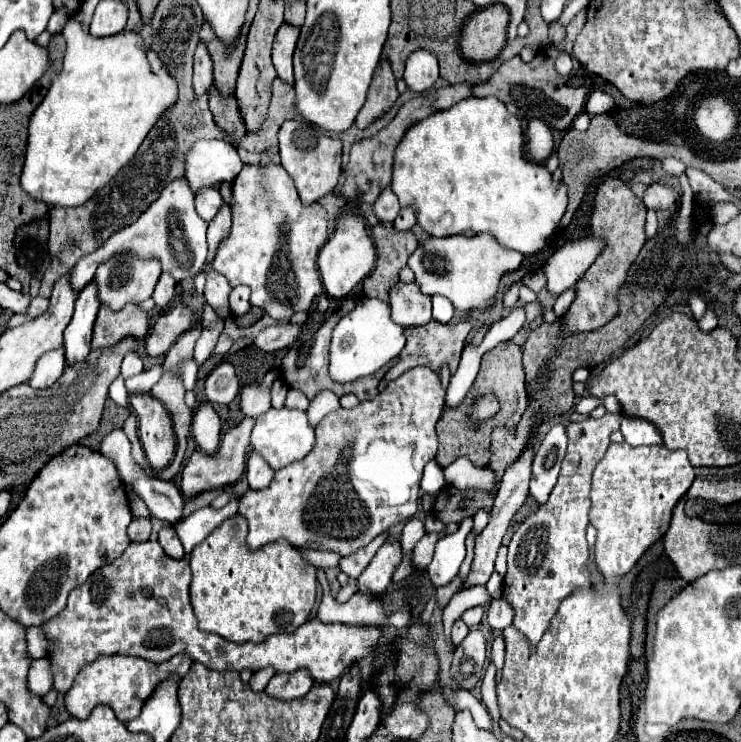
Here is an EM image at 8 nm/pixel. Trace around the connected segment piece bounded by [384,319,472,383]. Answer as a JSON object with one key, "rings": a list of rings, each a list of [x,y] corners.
{"rings":[[[430,321],[426,325],[420,327],[404,327],[404,335],[406,335],[406,349],[400,353],[400,361],[388,369],[388,373],[384,375],[384,381],[390,383],[396,379],[396,375],[402,375],[404,371],[416,367],[416,365],[428,365],[432,371],[436,371],[436,375],[442,373],[442,365],[448,365],[450,375],[454,375],[454,371],[458,369],[460,363],[460,355],[462,349],[466,345],[466,339],[470,335],[470,323],[468,321],[458,321],[458,323],[438,323],[438,321]]]}

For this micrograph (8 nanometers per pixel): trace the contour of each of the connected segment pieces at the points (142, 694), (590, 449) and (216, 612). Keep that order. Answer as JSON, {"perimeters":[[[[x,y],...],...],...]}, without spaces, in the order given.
{"perimeters":[[[[102,655],[100,659],[96,659],[94,663],[90,663],[88,667],[84,667],[84,671],[80,671],[80,675],[76,677],[76,683],[72,685],[72,689],[66,693],[66,709],[70,711],[72,717],[80,717],[86,719],[90,715],[90,711],[96,705],[108,705],[110,709],[114,709],[116,717],[126,723],[134,717],[140,715],[142,705],[150,699],[150,695],[156,691],[156,687],[176,675],[178,679],[184,677],[190,669],[190,659],[186,655],[176,655],[166,663],[154,665],[148,663],[140,657],[126,657],[126,655]]],[[[606,413],[600,419],[586,419],[566,427],[568,453],[564,457],[558,483],[548,501],[518,527],[508,545],[508,571],[504,577],[502,597],[514,609],[512,627],[526,637],[532,651],[536,651],[536,643],[548,629],[558,605],[574,591],[592,587],[588,571],[590,547],[586,543],[590,481],[594,467],[600,463],[610,445],[610,433],[620,427],[620,417],[622,415]]],[[[232,515],[220,527],[216,527],[208,539],[194,547],[190,555],[192,583],[190,583],[190,601],[194,615],[198,617],[198,627],[202,631],[218,633],[228,641],[260,641],[274,633],[292,633],[302,623],[308,621],[310,611],[316,599],[316,569],[306,565],[300,553],[284,539],[268,543],[252,551],[246,543],[248,523],[242,515]]]]}

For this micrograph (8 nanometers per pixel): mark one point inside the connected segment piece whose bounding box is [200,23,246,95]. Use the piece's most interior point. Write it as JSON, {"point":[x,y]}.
{"point":[226,63]}

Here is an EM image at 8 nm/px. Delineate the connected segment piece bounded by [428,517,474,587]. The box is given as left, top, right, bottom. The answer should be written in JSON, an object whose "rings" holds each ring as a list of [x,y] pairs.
{"rings":[[[466,517],[462,523],[460,523],[460,529],[452,535],[446,535],[442,537],[438,543],[436,543],[436,551],[434,551],[434,559],[432,563],[428,565],[428,575],[430,575],[430,581],[436,585],[436,587],[442,587],[442,585],[448,585],[458,569],[460,569],[460,563],[466,555],[466,547],[464,547],[464,539],[466,535],[470,533],[472,529],[472,523],[474,519],[472,517]]]}

